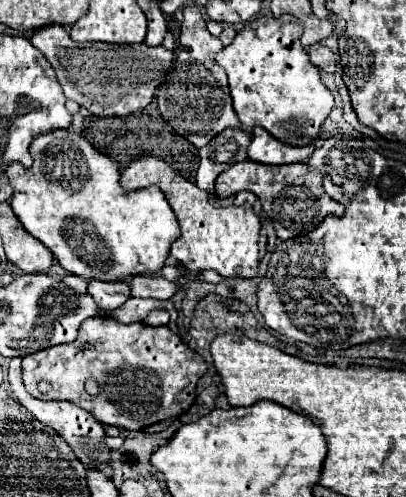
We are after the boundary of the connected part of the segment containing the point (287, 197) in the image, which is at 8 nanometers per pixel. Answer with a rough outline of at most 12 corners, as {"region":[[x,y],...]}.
{"region":[[244,160],[216,178],[216,196],[250,190],[276,236],[342,216],[306,164]]}

